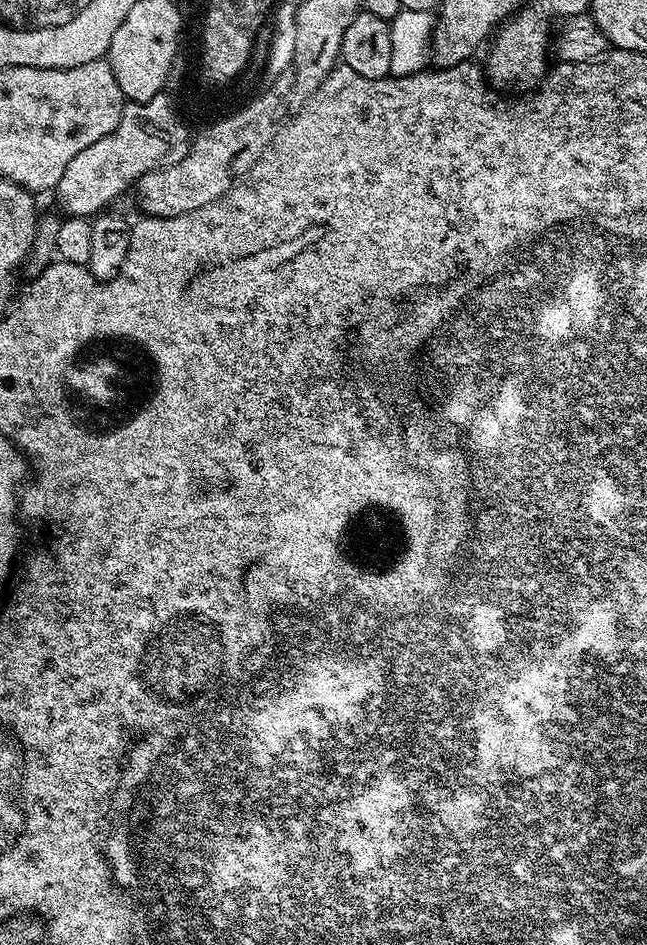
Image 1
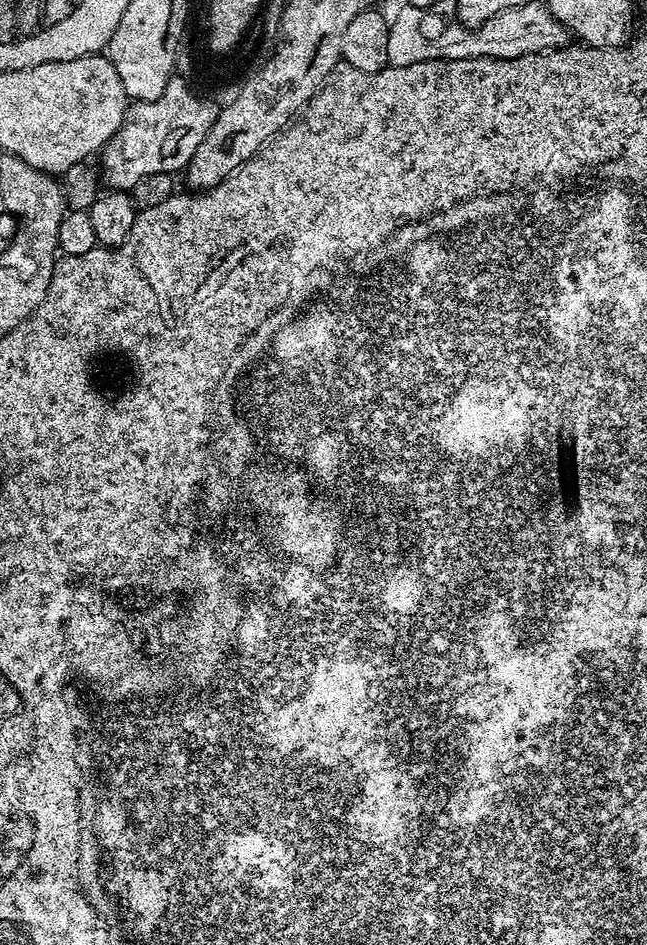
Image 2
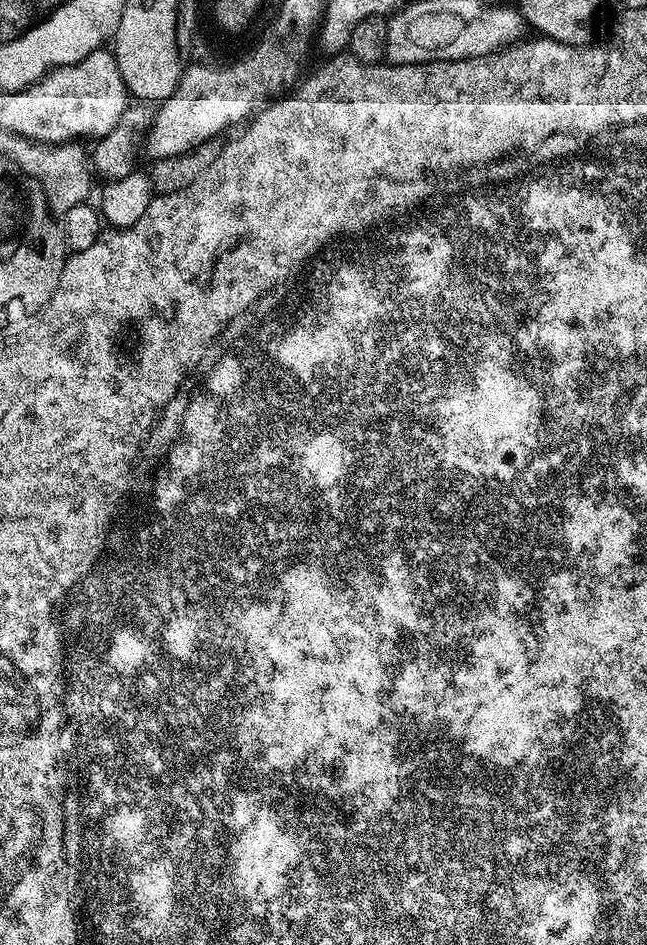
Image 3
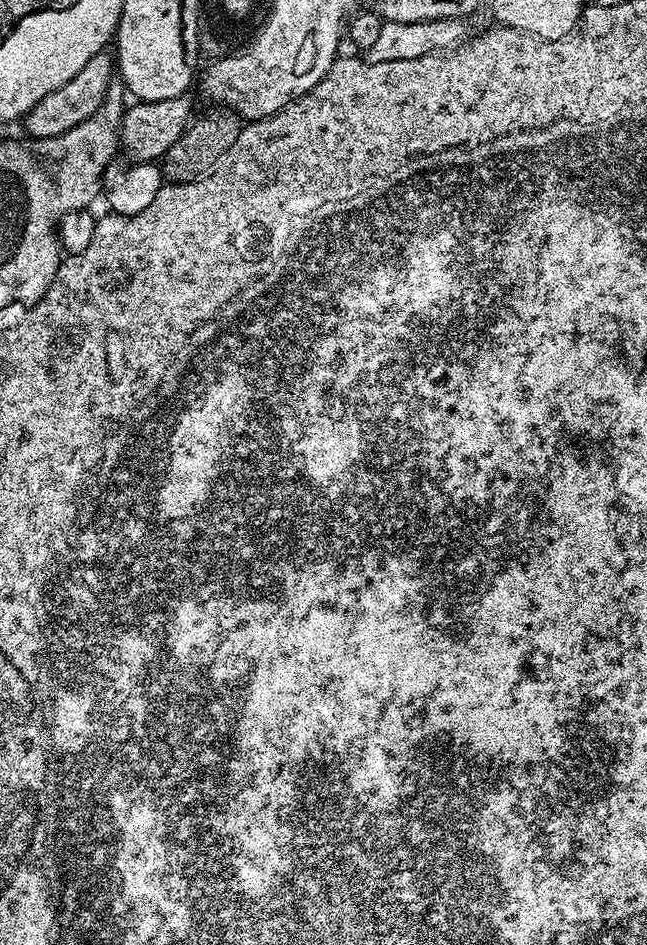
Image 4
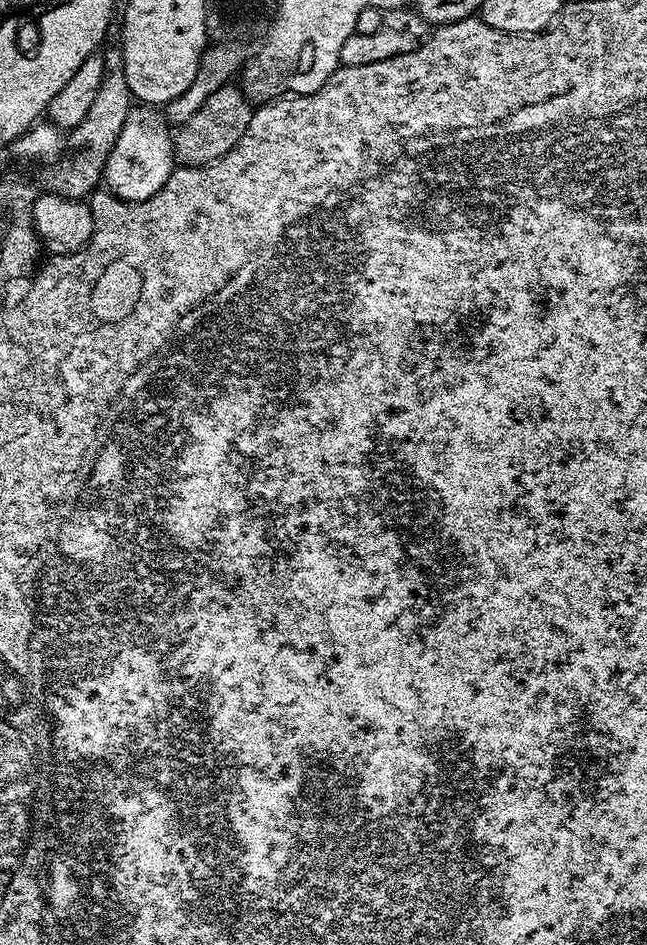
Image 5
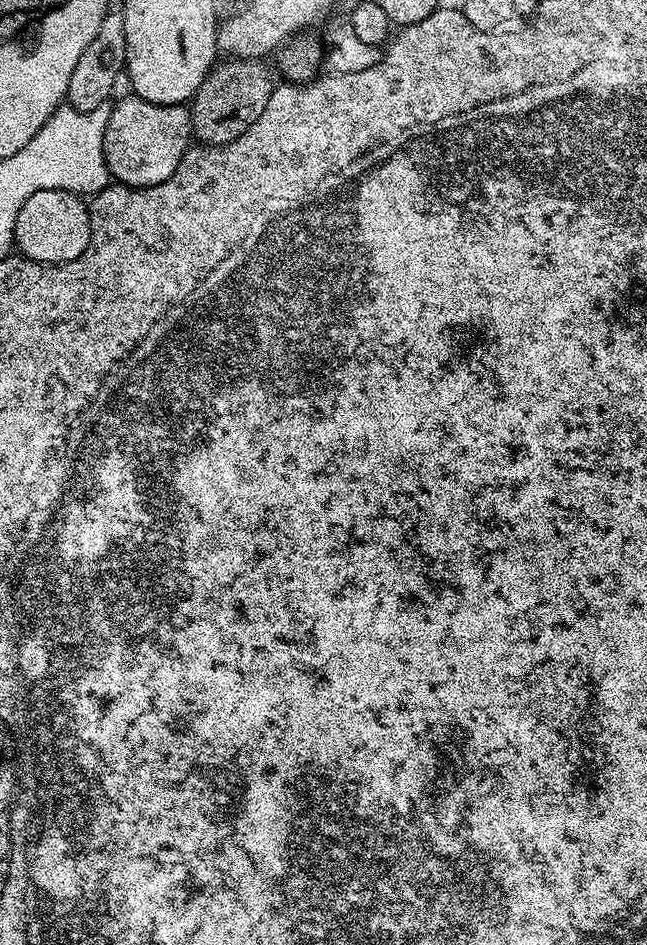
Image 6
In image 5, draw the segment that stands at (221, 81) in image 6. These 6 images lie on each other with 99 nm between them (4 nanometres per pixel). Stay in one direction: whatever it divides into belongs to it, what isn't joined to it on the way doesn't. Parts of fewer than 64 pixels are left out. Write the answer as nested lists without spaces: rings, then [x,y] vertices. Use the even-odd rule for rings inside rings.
[[[225,86],[214,90],[202,106],[198,106],[198,111],[194,113],[194,118],[190,122],[179,125],[174,132],[174,160],[177,165],[190,168],[200,168],[204,164],[213,164],[216,160],[221,160],[224,155],[231,150],[246,134],[246,126],[250,126],[250,118],[254,111],[254,105],[239,87]]]

